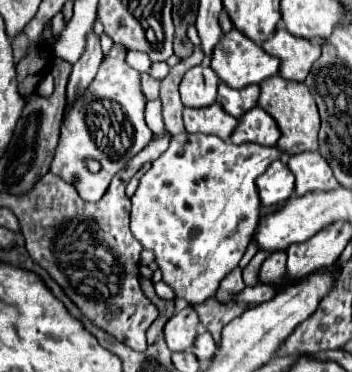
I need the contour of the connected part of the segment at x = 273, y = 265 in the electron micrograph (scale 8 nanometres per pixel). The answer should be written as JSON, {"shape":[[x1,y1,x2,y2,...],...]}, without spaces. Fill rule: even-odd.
{"shape":[[275,251,275,253,271,253,271,255,263,261,263,267,261,267,261,271,259,271,259,281,261,281,261,283,267,283,267,285,279,283,279,281,281,281,281,275,285,273,285,259,287,259,287,253,285,253,285,251]]}

